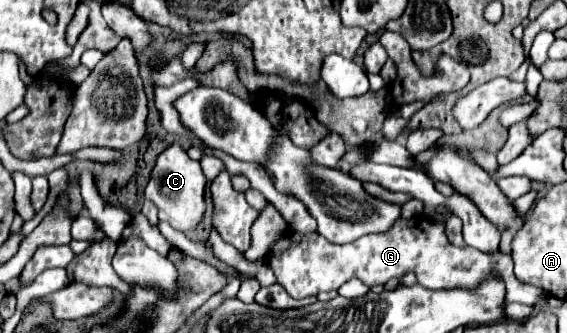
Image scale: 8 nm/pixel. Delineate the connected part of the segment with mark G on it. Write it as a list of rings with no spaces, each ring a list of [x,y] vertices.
[[[400,219],[396,225],[380,235],[366,235],[354,243],[336,245],[328,239],[320,237],[320,233],[296,233],[288,231],[284,237],[274,241],[266,253],[266,263],[272,267],[278,283],[288,291],[290,297],[302,299],[310,295],[318,295],[320,291],[338,289],[344,281],[358,277],[368,287],[384,285],[392,277],[402,277],[408,271],[414,271],[418,283],[428,289],[454,289],[466,287],[472,289],[480,281],[488,277],[488,273],[496,271],[506,285],[506,301],[518,301],[524,305],[536,305],[538,297],[546,295],[540,287],[522,283],[516,279],[512,271],[512,257],[504,253],[486,255],[480,251],[464,251],[462,247],[454,247],[446,233],[444,223],[436,225],[424,219]]]

